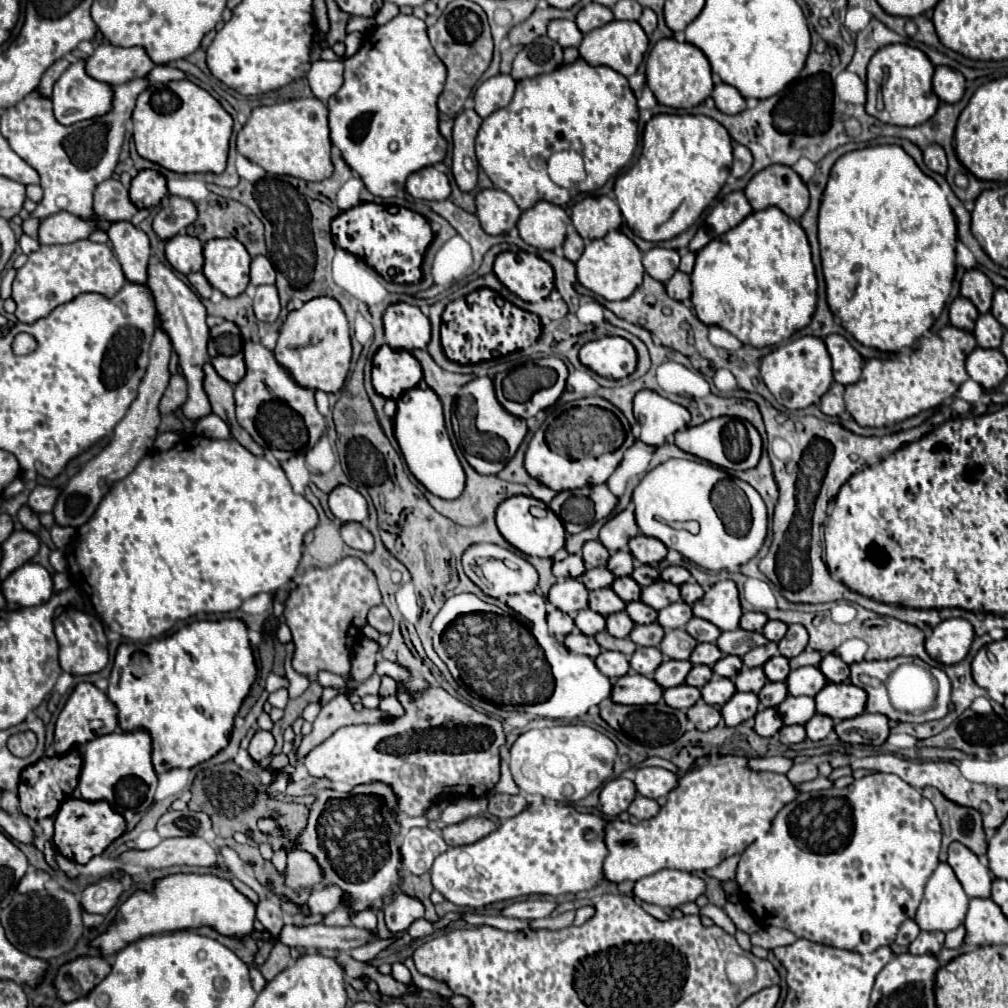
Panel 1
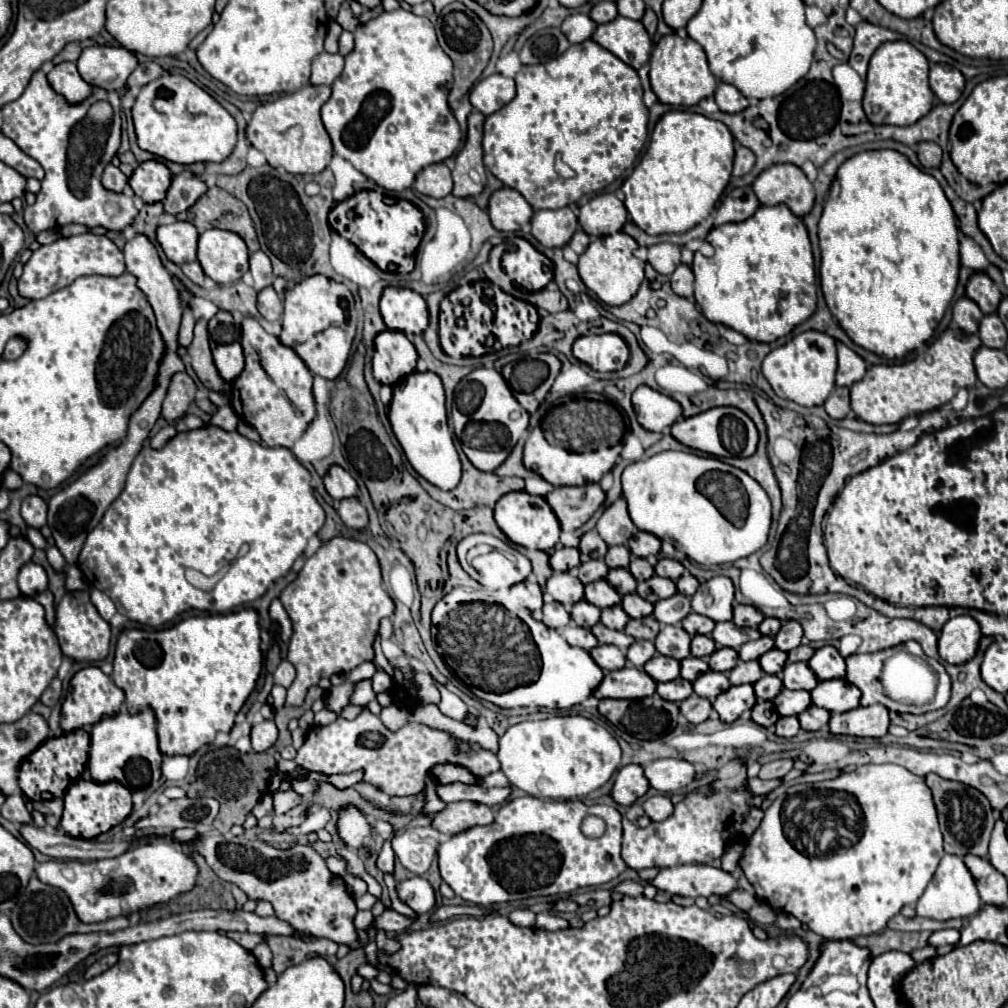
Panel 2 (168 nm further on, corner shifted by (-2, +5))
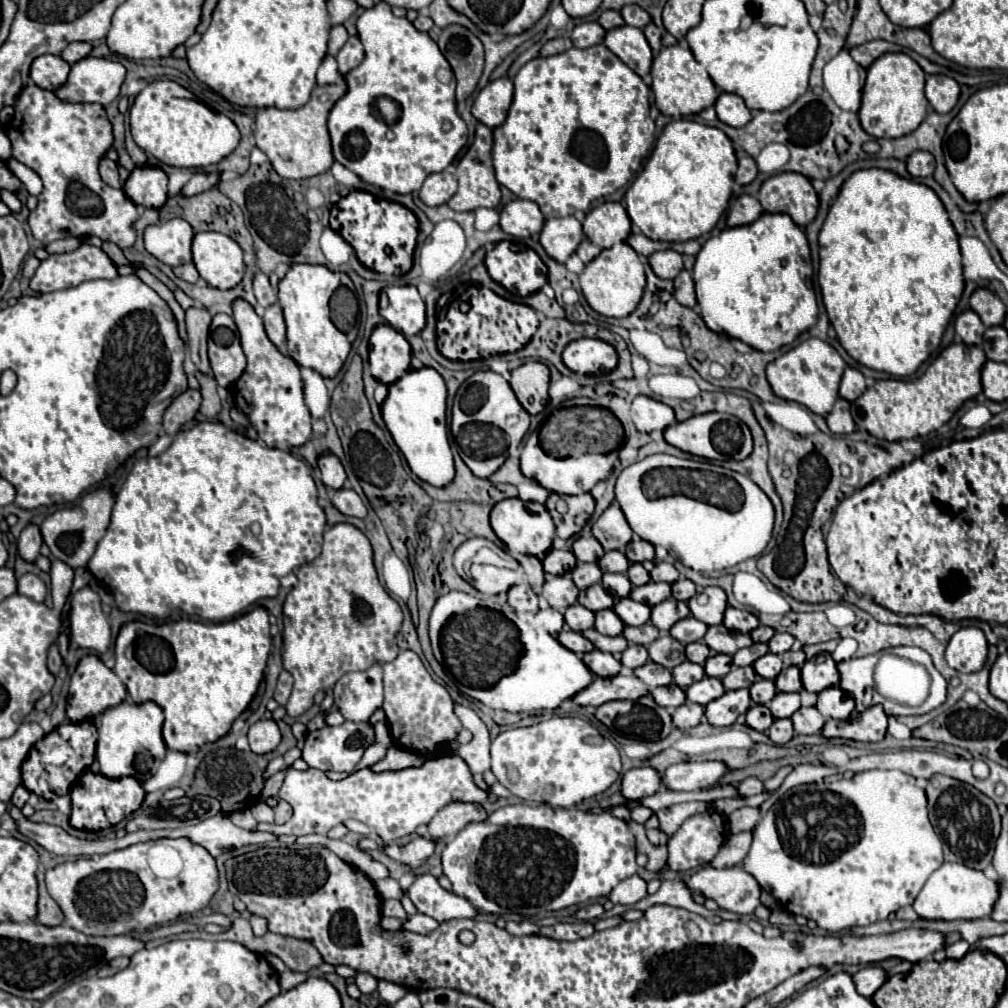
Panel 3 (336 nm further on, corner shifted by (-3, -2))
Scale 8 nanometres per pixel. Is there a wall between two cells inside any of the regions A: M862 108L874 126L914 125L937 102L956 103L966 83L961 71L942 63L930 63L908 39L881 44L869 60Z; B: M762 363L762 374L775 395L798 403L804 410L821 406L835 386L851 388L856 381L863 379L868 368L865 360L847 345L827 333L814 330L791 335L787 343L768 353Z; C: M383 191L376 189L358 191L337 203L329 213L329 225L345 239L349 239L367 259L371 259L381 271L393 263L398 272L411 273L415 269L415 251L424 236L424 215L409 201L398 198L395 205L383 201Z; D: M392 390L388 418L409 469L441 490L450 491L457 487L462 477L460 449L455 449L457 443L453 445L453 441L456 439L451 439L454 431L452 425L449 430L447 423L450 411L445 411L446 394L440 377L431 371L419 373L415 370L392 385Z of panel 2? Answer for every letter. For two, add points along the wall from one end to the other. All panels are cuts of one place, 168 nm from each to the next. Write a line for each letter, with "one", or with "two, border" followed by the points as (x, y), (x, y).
A: two, border (930, 63), (928, 85), (937, 100)
B: two, border (836, 341), (837, 365), (834, 377), (836, 385)
C: one
D: one

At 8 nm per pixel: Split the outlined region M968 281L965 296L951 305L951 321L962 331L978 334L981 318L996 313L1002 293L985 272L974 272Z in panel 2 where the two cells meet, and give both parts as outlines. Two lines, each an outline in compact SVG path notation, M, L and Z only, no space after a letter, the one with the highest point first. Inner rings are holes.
M974 272L966 284L965 296L972 299L984 315L996 313L1002 293L985 272Z
M961 297L951 305L953 317L951 319L955 327L970 334L978 334L978 324L984 316L977 303L969 297Z

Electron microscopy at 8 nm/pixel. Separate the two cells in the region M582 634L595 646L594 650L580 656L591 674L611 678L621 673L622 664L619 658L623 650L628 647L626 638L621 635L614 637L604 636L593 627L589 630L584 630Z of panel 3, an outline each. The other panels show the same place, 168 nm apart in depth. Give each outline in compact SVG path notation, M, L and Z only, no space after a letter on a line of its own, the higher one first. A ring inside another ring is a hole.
M593 627L589 630L584 630L582 634L584 634L583 636L585 636L587 640L592 642L595 649L612 654L612 656L615 656L616 659L619 659L623 650L628 647L626 638L623 638L621 635L614 637L604 636L604 634L600 634Z
M594 649L580 656L593 676L611 678L621 673L622 664L612 654Z

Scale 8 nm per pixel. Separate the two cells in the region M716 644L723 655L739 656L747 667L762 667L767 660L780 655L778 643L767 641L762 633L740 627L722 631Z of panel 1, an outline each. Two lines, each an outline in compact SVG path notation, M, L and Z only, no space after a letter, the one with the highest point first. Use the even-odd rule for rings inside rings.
M743 630L722 631L716 641L717 647L723 655L745 656L753 648L767 644L767 638L762 633Z
M767 641L764 646L753 648L741 657L741 661L747 667L762 667L767 660L780 655L778 643Z

